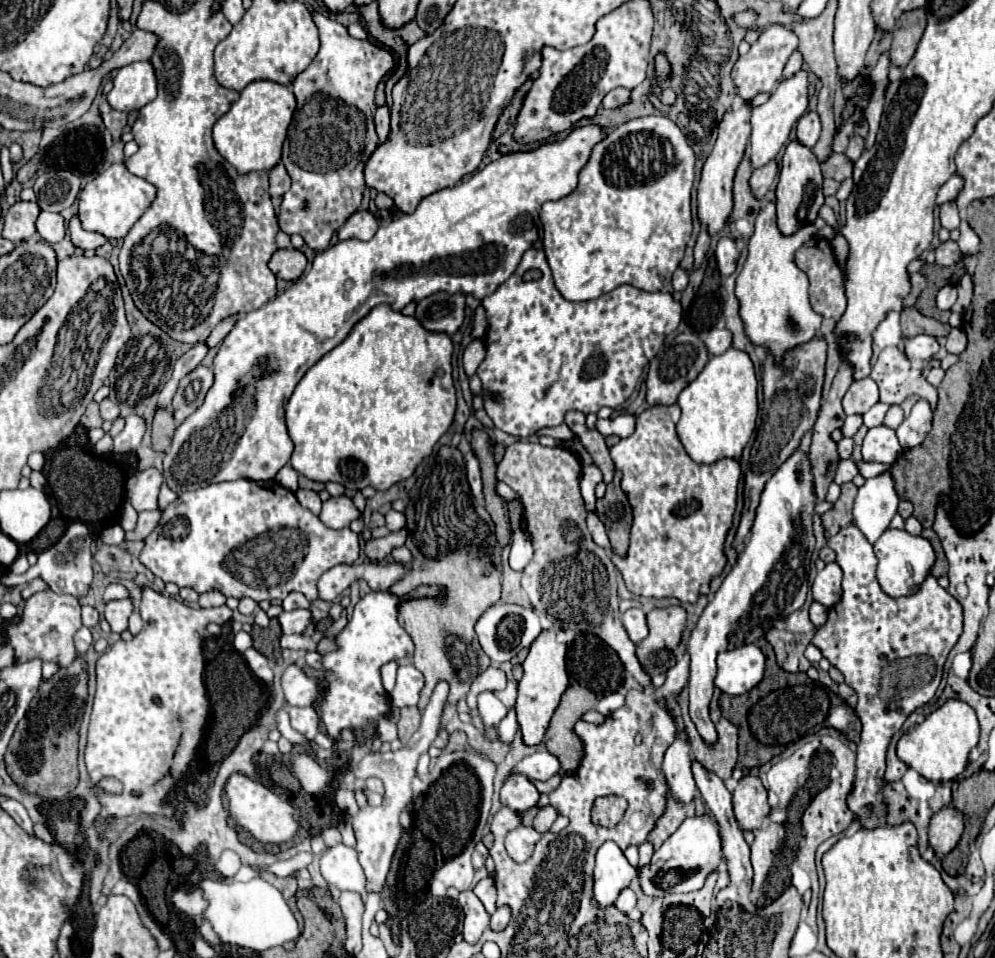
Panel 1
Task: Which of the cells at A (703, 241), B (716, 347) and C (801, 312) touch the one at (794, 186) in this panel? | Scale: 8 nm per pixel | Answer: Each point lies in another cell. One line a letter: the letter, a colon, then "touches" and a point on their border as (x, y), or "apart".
A: apart
B: apart
C: touches (778, 224)

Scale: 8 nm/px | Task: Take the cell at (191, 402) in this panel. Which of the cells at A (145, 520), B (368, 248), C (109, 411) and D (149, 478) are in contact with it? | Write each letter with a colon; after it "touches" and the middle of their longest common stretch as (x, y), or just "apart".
A: apart
B: touches (204, 396)
C: apart
D: apart

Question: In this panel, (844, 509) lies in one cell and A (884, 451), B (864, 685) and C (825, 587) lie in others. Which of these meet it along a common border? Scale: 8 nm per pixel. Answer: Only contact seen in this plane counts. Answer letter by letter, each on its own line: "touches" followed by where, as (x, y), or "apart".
A: apart
B: touches (838, 530)
C: apart

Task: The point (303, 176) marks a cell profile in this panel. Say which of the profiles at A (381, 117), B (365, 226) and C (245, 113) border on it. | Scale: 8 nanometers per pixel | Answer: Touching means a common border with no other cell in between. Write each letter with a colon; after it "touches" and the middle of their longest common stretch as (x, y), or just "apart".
A: touches (375, 125)
B: touches (346, 221)
C: touches (291, 120)

